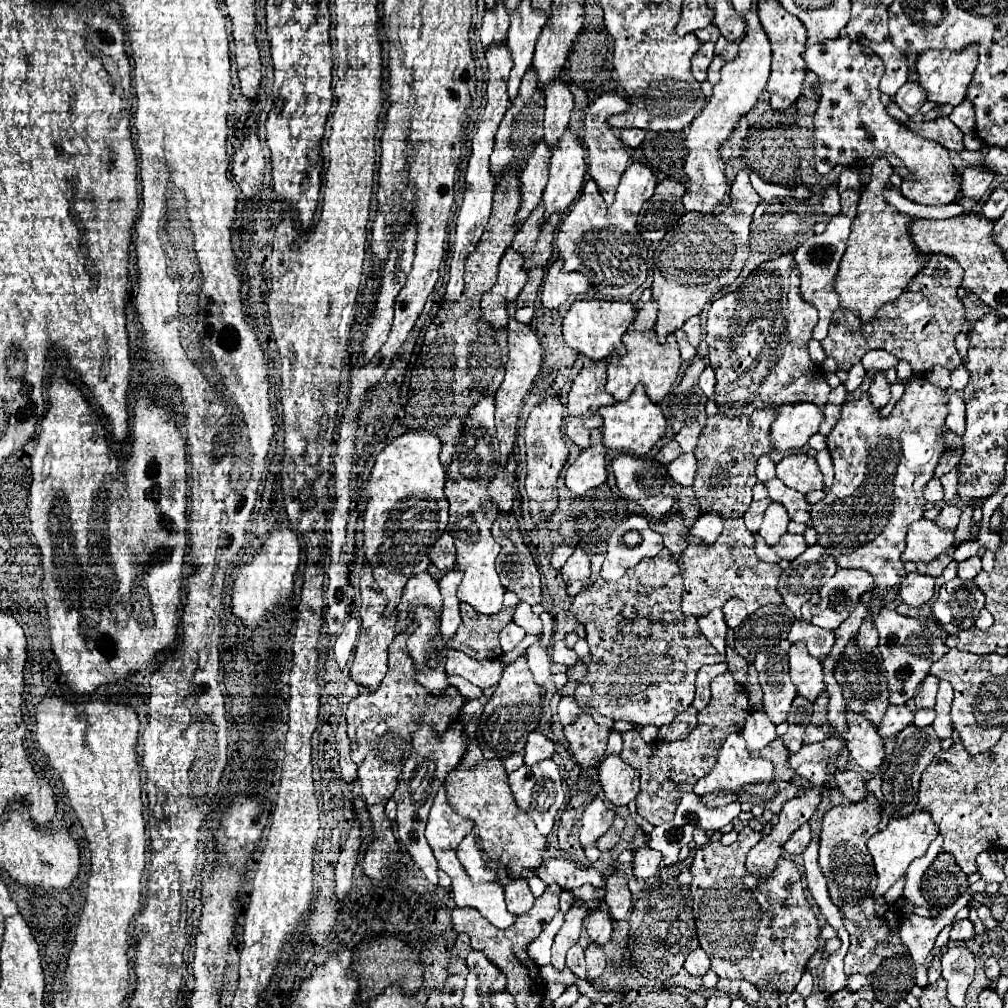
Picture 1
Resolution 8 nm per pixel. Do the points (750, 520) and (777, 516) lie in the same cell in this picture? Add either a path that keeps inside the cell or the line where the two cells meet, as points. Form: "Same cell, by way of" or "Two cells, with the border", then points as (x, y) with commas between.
Two cells, with the border (758, 532), (759, 527), (762, 523), (763, 515), (765, 514), (767, 507), (772, 502)

